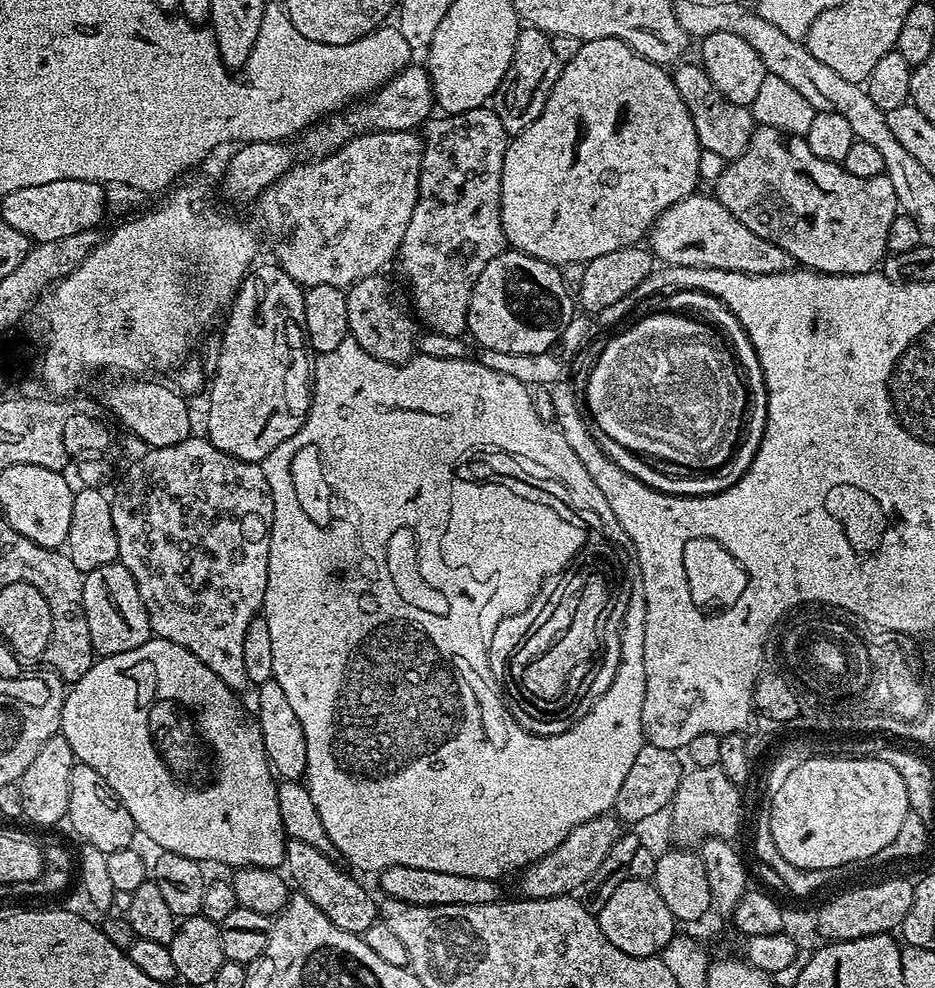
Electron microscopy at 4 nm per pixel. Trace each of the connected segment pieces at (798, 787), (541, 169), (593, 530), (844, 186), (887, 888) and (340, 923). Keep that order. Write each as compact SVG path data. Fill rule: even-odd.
M812 756L809 761L787 769L775 785L772 804L767 805L770 818L770 834L774 834L774 846L786 862L799 868L840 868L855 860L879 857L898 838L902 822L910 811L906 798L906 786L894 766L878 758L848 758L838 760L832 756Z
M594 38L583 41L578 54L574 54L570 62L562 65L558 82L554 82L554 90L550 90L550 98L546 98L546 106L540 117L530 122L526 130L509 139L500 179L500 217L504 239L515 251L542 258L542 262L550 262L557 266L585 265L589 260L599 258L602 254L610 254L610 250L639 245L651 232L652 223L667 208L697 191L696 184L701 183L698 174L700 149L698 134L694 131L694 121L690 119L690 110L686 110L686 102L682 102L682 94L678 94L678 86L674 86L671 75L661 65L642 58L630 46L626 46L626 42L618 38Z
M350 338L343 340L335 350L323 353L324 384L317 383L312 389L311 408L308 411L306 422L293 437L282 442L262 461L266 482L270 482L270 494L274 502L268 581L266 582L266 594L262 609L262 619L266 622L266 626L270 626L270 643L274 653L274 678L278 682L278 686L282 686L282 691L285 692L286 699L290 701L290 707L293 708L294 714L298 714L298 722L302 722L302 734L306 734L306 770L304 771L306 785L310 797L314 800L314 806L318 806L318 815L322 817L322 826L326 826L326 834L330 834L332 847L337 853L340 851L353 864L353 866L351 865L353 869L361 868L362 871L372 872L372 874L378 874L382 869L390 866L414 866L418 870L442 870L442 874L466 874L470 878L494 880L504 878L507 872L514 871L513 873L515 873L517 870L523 870L525 866L532 864L538 858L554 852L566 838L566 834L570 834L570 830L574 830L576 826L582 826L582 822L590 822L590 818L603 816L615 809L622 781L626 779L626 774L630 770L638 750L642 750L642 746L646 743L642 730L642 702L646 698L646 658L644 657L646 594L642 590L637 591L636 596L628 602L630 577L621 574L620 564L612 564L612 560L616 560L616 556L612 556L612 552L608 552L608 544L604 544L604 540L600 540L600 520L596 520L596 516L592 516L592 512L584 512L584 508L570 512L582 530L582 540L580 540L578 548L572 552L572 556L568 556L564 560L564 564L556 566L554 572L534 574L534 578L530 574L523 577L523 580L538 584L536 600L532 600L532 604L528 604L526 610L522 610L512 619L502 622L495 631L495 641L490 642L492 667L496 676L500 676L500 680L504 680L504 684L508 684L508 692L512 692L512 697L514 697L512 708L503 704L501 700L496 700L496 695L492 693L492 687L489 687L486 679L487 670L484 669L484 644L480 644L477 615L480 613L480 603L486 596L485 589L489 588L500 594L500 584L504 584L504 582L502 582L502 578L498 578L498 582L496 582L496 572L492 574L492 570L488 570L488 568L473 571L466 564L450 562L444 556L444 538L448 536L452 518L476 520L472 524L478 524L478 520L482 516L480 510L490 510L490 518L502 518L502 520L510 520L510 524L512 522L518 524L520 518L536 518L536 514L538 514L538 512L534 512L536 506L542 510L548 510L548 506L544 502L534 502L532 496L528 496L528 498L522 496L521 492L506 484L502 486L464 484L464 481L457 480L450 474L450 462L458 454L466 454L466 450L470 450L470 446L498 446L509 449L511 452L521 453L529 457L535 464L542 464L544 468L547 468L546 474L551 478L548 483L546 484L541 479L536 480L536 490L540 494L548 492L548 486L554 488L558 483L567 485L575 493L585 497L586 506L593 508L593 511L597 511L605 519L605 525L609 527L610 531L617 534L622 533L622 522L618 522L614 510L610 510L610 502L606 502L606 494L602 494L602 490L598 490L594 478L590 478L590 474L586 471L586 466L582 466L578 454L574 454L574 450L570 450L570 442L564 440L559 427L543 421L538 416L533 393L528 385L518 382L518 378L510 378L507 374L498 374L498 370L487 369L486 366L480 364L479 359L470 359L443 360L416 354L405 364L390 364L366 354L366 350L362 350L362 346L358 346L358 342L354 342ZM384 408L450 408L450 418L446 418L446 440L438 440L434 436L413 434L408 412L400 410L400 414L398 414L396 410L384 410ZM438 495L444 496L444 511L440 516L438 516ZM398 524L438 528L436 542L440 536L440 558L434 558L434 556L438 556L438 544L434 546L432 542L426 542L424 536L420 536L422 538L420 540L420 556L422 556L424 564L428 564L428 562L438 564L438 560L440 560L440 564L444 564L444 568L448 568L446 574L442 574L438 570L442 566L436 566L436 572L432 572L432 578L434 576L436 578L440 578L440 576L454 578L454 586L456 586L456 578L462 576L460 578L462 584L458 584L458 592L456 592L456 588L452 588L454 592L442 592L434 584L430 584L422 572L420 562L392 562L392 548L384 548L384 544L386 544L386 538L390 536L392 528ZM588 594L594 594L594 598L600 598L600 600L586 602L584 598ZM588 606L602 606L596 614L594 642L591 642L590 652L584 658L570 656L568 678L556 696L554 694L540 696L540 694L532 692L526 686L526 682L522 680L522 670L530 670L532 664L540 662L544 656L550 656L566 640L566 650L556 652L556 662L558 662L556 670L560 670L560 660L568 660L568 656L566 656L568 652L580 650L580 646L576 646L576 650L570 648L570 634L578 632L574 628L576 620L588 620L588 616L586 616ZM416 610L422 610L420 616L424 614L428 618L450 618L450 620L422 620L422 618L416 618ZM536 712L540 712L540 720L548 720L546 716L552 716L552 714L582 714L584 716L574 726L570 726L570 730L566 730L562 734L539 736L524 729L526 726L532 726L528 722L536 722L534 720Z
M757 127L743 154L725 163L714 188L716 200L742 226L782 246L797 265L828 276L873 271L888 252L890 222L898 215L888 175L857 178L843 164L818 158L803 136L789 136L777 128Z
M911 879L884 880L881 884L864 884L861 888L838 893L824 909L817 911L816 927L819 935L824 935L823 939L831 942L895 933L910 910L913 887Z
M288 840L284 846L283 867L288 868L286 876L301 896L310 898L338 930L346 930L355 936L370 930L370 926L378 920L378 900L375 900L354 877L351 871L343 872L332 861L333 857L322 850L314 850L314 846L306 846L306 842ZM296 883L296 884L295 884Z

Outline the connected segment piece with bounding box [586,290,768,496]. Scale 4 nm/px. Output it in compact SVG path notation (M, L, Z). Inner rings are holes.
M679 290L673 291L669 296L672 296L668 300L669 305L667 304L669 309L683 310L685 313L695 314L697 317L703 318L709 325L719 329L723 339L730 345L731 351L734 353L734 359L742 369L742 379L746 385L747 395L750 397L750 424L752 420L752 428L745 427L743 429L738 443L731 449L731 452L733 451L732 457L725 464L720 464L717 468L709 467L707 470L688 471L672 464L670 458L662 458L662 463L658 466L646 468L638 460L634 460L630 454L626 454L620 446L610 442L608 436L604 432L600 432L598 428L586 426L586 430L590 430L590 438L594 438L594 442L598 442L598 446L602 446L605 454L615 464L622 466L622 470L626 470L626 474L630 474L635 480L641 480L646 486L653 488L655 492L665 492L667 496L713 496L714 493L723 492L725 488L740 480L742 474L746 474L746 470L750 470L750 466L758 454L760 443L764 437L766 414L768 413L766 382L762 374L762 366L756 357L756 351L742 326L742 322L738 322L738 318L734 318L732 311L717 296L712 296L709 292L681 292ZM708 470L709 472L704 472Z

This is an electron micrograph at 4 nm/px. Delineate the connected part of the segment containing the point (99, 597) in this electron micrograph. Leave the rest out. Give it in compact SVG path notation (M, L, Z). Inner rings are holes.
M122 563L98 566L84 577L82 602L86 610L86 626L90 626L90 642L97 657L126 654L148 640L153 639L150 618L146 606L142 606L142 594L134 582L134 574Z

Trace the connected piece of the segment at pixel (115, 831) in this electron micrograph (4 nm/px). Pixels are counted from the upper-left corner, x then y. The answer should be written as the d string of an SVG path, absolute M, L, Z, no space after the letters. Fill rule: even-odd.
M77 763L70 774L70 802L66 820L72 823L73 830L81 836L79 839L83 843L98 846L98 850L106 853L133 847L132 839L138 836L134 818L130 818L130 810L126 810L98 770L90 770L90 766L82 763Z

